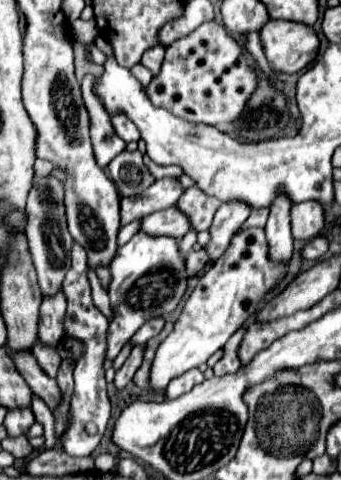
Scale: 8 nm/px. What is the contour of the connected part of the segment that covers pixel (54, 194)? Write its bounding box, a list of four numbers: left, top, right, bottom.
[26,179,74,297]

